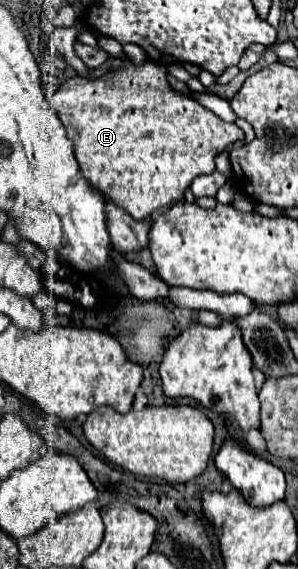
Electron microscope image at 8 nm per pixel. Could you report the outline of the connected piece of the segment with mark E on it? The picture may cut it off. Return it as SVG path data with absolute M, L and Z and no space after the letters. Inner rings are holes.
M123 61L123 67L119 69L111 69L97 79L85 79L79 75L71 77L59 89L55 89L53 95L49 95L49 103L65 125L73 147L77 147L77 161L83 177L113 203L131 213L133 219L143 221L149 219L153 211L171 207L183 199L185 189L197 175L213 173L215 157L227 145L239 139L243 141L243 129L239 129L235 123L223 121L213 111L195 103L195 99L189 95L175 91L169 85L161 65L135 65L131 61ZM119 69L127 73L125 81L115 77Z

